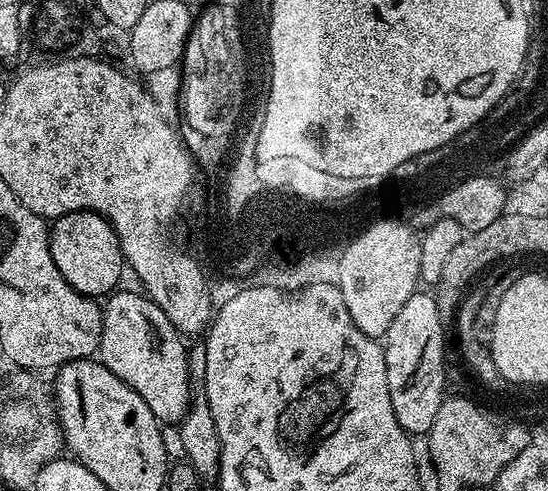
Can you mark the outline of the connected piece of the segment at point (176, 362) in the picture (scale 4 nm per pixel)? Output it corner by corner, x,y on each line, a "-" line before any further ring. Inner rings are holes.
116,291
110,294
102,306
103,326
98,360
117,375
117,378
123,380
129,387
133,387
133,391
137,391
141,399
145,399
149,411
153,411
153,415
160,423
164,426
171,424
174,426
182,421
193,404
193,398
191,398
193,378
187,370
188,346
186,344
183,346
184,338
175,330
173,323
169,323
169,315
165,315
165,311
161,311
161,307
157,307
157,303
153,303
150,297
139,291
123,292

